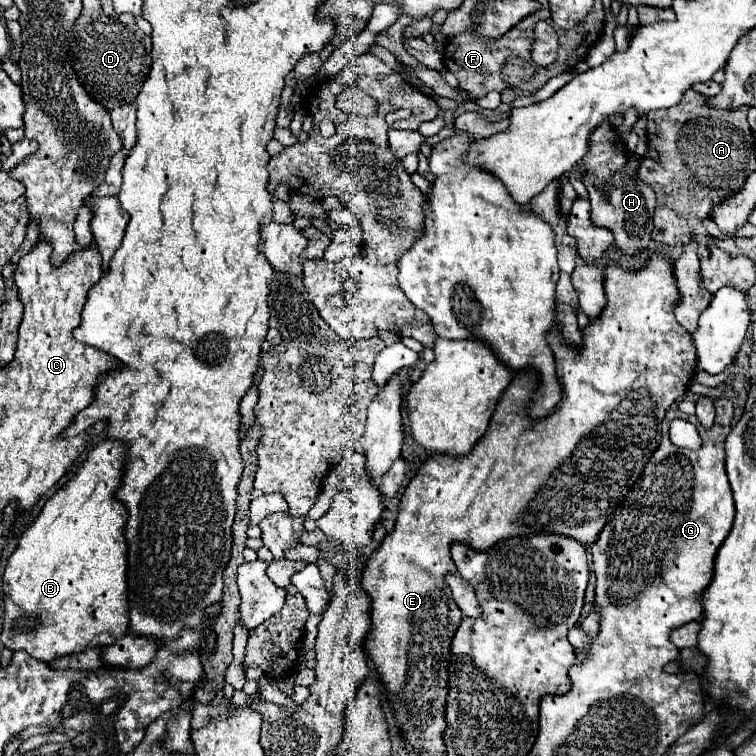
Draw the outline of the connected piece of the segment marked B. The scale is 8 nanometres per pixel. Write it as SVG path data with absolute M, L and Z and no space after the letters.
M103 439L21 535L3 573L1 641L5 647L23 649L51 663L91 645L111 645L127 633L125 523L129 515L115 499L127 453L127 441Z

